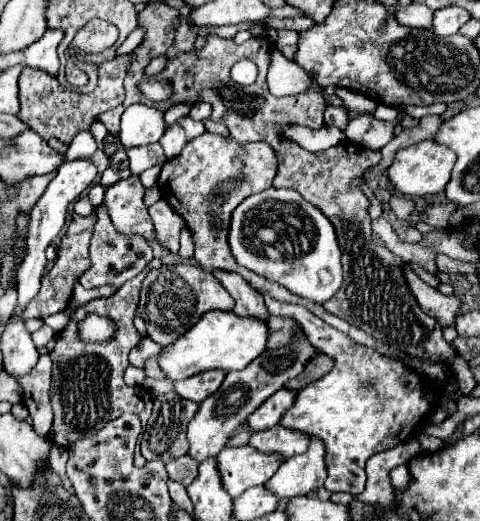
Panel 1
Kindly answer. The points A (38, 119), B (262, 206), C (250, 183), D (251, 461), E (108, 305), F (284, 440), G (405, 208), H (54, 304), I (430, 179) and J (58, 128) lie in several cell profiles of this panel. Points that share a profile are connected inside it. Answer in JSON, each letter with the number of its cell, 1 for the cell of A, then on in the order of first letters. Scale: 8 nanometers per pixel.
{"A":1,"B":2,"C":3,"D":4,"E":5,"F":6,"G":7,"H":8,"I":9,"J":1}

